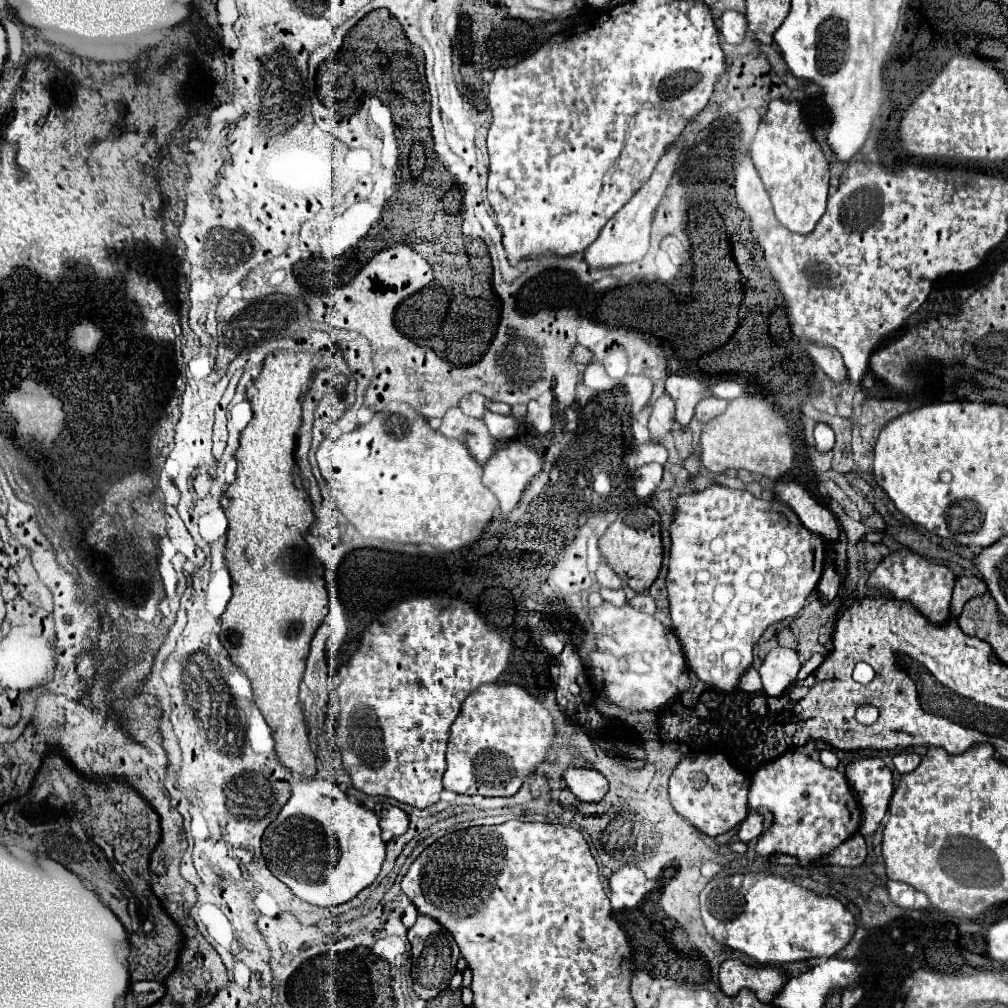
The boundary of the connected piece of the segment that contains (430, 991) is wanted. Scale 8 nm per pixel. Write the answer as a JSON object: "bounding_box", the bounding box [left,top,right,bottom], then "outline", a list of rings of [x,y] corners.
{"bounding_box":[408,914,460,1000],"outline":[[[422,914],[418,916],[416,924],[408,930],[408,940],[412,946],[412,974],[410,974],[414,980],[412,988],[418,998],[430,1000],[448,988],[448,982],[454,976],[456,962],[460,958],[458,946],[452,940],[452,936],[438,922],[434,922],[432,918],[422,916]]]}

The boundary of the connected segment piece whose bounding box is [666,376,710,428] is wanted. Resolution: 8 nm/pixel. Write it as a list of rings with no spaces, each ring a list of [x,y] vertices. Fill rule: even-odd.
[[[670,376],[666,380],[666,392],[676,402],[676,422],[682,428],[690,424],[696,404],[710,394],[708,386],[692,376]]]

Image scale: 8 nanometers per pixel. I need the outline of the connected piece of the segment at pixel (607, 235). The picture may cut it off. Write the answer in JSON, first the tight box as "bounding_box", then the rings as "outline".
{"bounding_box":[584,140,686,270],"outline":[[[678,140],[669,148],[668,152],[662,156],[662,160],[658,162],[656,170],[652,172],[650,180],[630,198],[630,202],[618,210],[610,220],[608,224],[602,228],[600,236],[596,238],[594,244],[590,244],[586,250],[584,250],[584,260],[592,266],[592,268],[598,268],[598,270],[604,270],[604,268],[614,268],[614,266],[620,266],[620,264],[630,264],[630,262],[636,262],[636,260],[642,260],[646,250],[648,250],[648,240],[650,240],[650,224],[652,224],[652,216],[654,216],[654,210],[658,206],[658,202],[662,200],[664,196],[664,190],[668,186],[668,180],[670,176],[674,174],[674,168],[676,162],[679,161],[680,153],[686,146],[676,146]]]}

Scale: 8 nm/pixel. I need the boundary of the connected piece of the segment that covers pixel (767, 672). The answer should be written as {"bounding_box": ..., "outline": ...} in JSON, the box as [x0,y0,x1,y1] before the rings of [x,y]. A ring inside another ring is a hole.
{"bounding_box":[760,646,802,698],"outline":[[[784,646],[770,650],[760,666],[760,678],[764,684],[764,692],[774,698],[780,696],[788,686],[794,684],[800,666],[802,662],[796,650],[790,650]]]}

